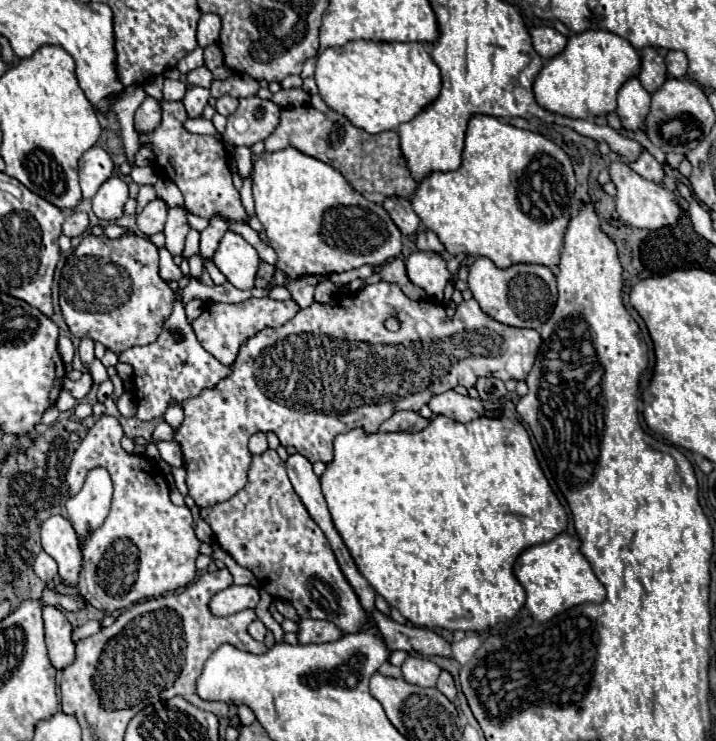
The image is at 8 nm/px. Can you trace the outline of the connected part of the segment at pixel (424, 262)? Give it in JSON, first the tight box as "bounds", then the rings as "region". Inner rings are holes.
{"bounds":[405,251,451,301],"region":[[[415,251],[405,261],[407,275],[411,283],[421,287],[433,301],[443,299],[443,289],[451,281],[451,273],[447,271],[447,263],[439,253],[423,253]]]}

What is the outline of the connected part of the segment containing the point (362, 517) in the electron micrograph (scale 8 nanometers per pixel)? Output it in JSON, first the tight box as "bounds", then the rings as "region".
{"bounds":[321,415,567,631],"region":[[[437,415],[431,419],[431,423],[419,431],[419,433],[371,433],[367,435],[363,429],[353,429],[349,433],[335,437],[335,455],[333,461],[327,465],[327,471],[321,477],[321,489],[325,495],[325,501],[329,505],[333,523],[343,537],[351,557],[355,559],[361,575],[371,583],[371,587],[389,603],[393,605],[409,623],[417,627],[427,629],[449,629],[449,631],[483,631],[487,627],[493,627],[497,623],[505,623],[513,619],[519,609],[525,605],[525,589],[517,581],[513,573],[513,565],[517,557],[533,545],[547,543],[559,533],[567,529],[567,511],[563,509],[561,501],[555,497],[555,493],[549,487],[549,481],[545,479],[539,461],[535,457],[531,439],[525,431],[525,427],[519,421],[509,421],[507,417],[489,419],[489,417],[477,417],[469,423],[457,423],[449,417]]]}

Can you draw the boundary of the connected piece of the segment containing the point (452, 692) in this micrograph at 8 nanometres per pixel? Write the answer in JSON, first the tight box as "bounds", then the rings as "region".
{"bounds":[437,671,457,701],"region":[[[441,671],[441,677],[437,681],[437,689],[449,699],[449,701],[455,701],[455,695],[457,695],[457,689],[455,689],[455,683],[453,683],[453,677],[447,673],[447,671]]]}

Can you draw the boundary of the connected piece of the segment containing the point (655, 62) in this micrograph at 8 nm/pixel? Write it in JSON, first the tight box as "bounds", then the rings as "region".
{"bounds":[639,47,667,93],"region":[[[647,47],[641,51],[641,71],[639,71],[639,81],[645,87],[645,91],[655,93],[661,89],[661,85],[667,79],[667,67],[663,57],[653,49]]]}

